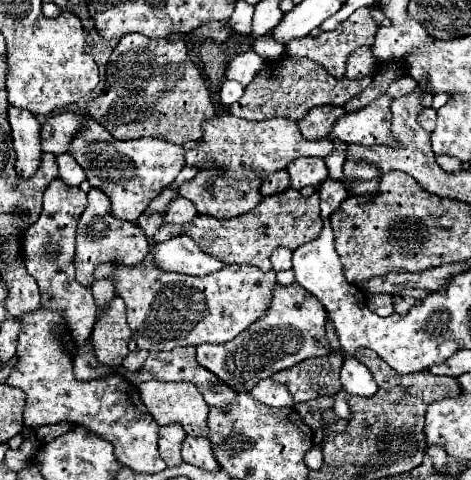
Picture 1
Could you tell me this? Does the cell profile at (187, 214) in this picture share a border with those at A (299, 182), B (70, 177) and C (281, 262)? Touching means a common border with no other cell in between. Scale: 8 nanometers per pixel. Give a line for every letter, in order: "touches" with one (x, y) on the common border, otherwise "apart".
A: apart
B: apart
C: apart

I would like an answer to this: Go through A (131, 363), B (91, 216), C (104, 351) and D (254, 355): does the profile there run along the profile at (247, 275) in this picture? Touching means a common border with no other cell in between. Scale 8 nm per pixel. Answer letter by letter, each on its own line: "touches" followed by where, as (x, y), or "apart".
A: touches (139, 350)
B: touches (117, 265)
C: touches (126, 319)
D: touches (246, 327)

